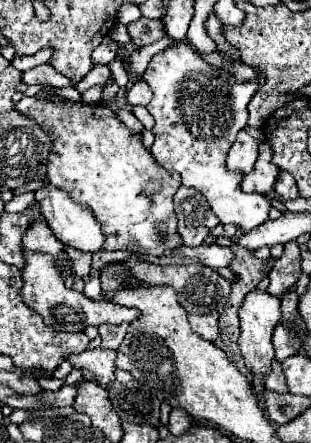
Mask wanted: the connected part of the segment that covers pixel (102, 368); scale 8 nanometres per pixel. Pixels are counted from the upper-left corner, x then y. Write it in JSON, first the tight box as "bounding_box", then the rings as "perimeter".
{"bounding_box":[67,349,117,387],"perimeter":[[[91,349],[67,357],[67,361],[83,373],[83,377],[95,381],[101,387],[107,387],[113,381],[117,353],[111,349]]]}

